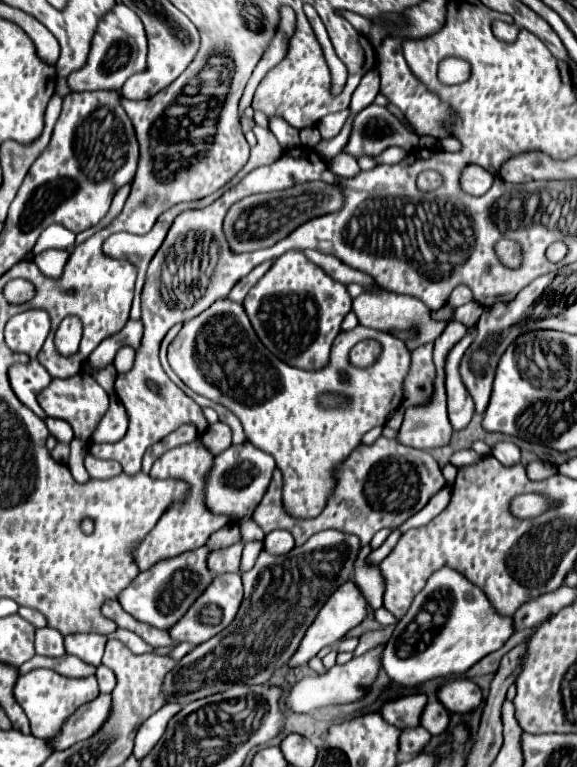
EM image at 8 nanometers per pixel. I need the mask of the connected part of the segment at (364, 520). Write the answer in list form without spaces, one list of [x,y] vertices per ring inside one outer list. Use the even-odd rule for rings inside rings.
[[[377,438],[375,444],[371,446],[359,446],[355,448],[337,468],[335,468],[335,488],[331,496],[327,498],[325,510],[317,518],[309,520],[299,520],[291,518],[281,500],[281,488],[283,488],[283,478],[279,470],[275,470],[271,484],[259,502],[259,506],[253,512],[253,520],[263,528],[265,534],[271,530],[283,528],[289,530],[295,538],[295,544],[301,546],[305,544],[311,534],[335,528],[345,534],[355,534],[361,540],[361,548],[371,542],[375,532],[389,528],[395,530],[399,528],[407,518],[417,514],[433,494],[437,494],[445,486],[445,478],[441,474],[439,464],[433,460],[433,456],[425,450],[415,450],[407,448],[403,444],[397,444],[395,440],[387,438]]]

